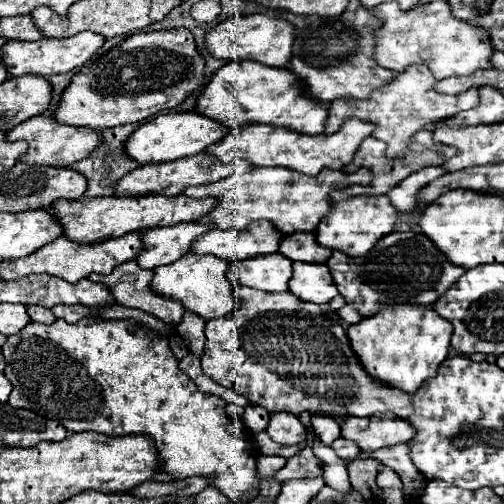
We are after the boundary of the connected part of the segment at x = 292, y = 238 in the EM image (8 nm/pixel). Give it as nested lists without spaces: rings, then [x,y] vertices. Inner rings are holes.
[[[292,233],[280,239],[278,253],[288,257],[290,261],[304,261],[304,263],[326,263],[330,257],[330,249],[320,249],[316,241],[312,241],[312,233]],[[318,257],[318,259],[310,259]]]

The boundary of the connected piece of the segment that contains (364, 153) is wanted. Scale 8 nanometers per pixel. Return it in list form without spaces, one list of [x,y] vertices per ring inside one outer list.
[[[366,137],[360,143],[360,147],[358,147],[354,159],[352,159],[352,163],[348,167],[344,167],[344,171],[350,173],[350,171],[354,171],[358,167],[366,167],[366,169],[372,171],[376,167],[384,167],[388,163],[386,157],[380,157],[380,155],[384,155],[384,149],[386,149],[386,145],[382,141],[378,141],[374,137]]]

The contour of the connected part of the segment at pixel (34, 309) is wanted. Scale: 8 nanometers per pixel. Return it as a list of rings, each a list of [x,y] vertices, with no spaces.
[[[28,305],[26,309],[28,309],[28,315],[30,315],[30,319],[32,319],[32,321],[36,321],[36,323],[52,325],[52,323],[56,321],[54,313],[52,313],[50,309],[46,309],[46,307],[40,307],[40,305]]]

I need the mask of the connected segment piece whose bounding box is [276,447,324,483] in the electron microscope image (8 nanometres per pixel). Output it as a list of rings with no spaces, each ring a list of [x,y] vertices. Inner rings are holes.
[[[304,447],[300,453],[288,459],[286,467],[280,469],[280,473],[276,473],[276,481],[284,483],[294,477],[320,477],[322,469],[324,469],[324,463],[318,457],[314,457],[310,447]]]

